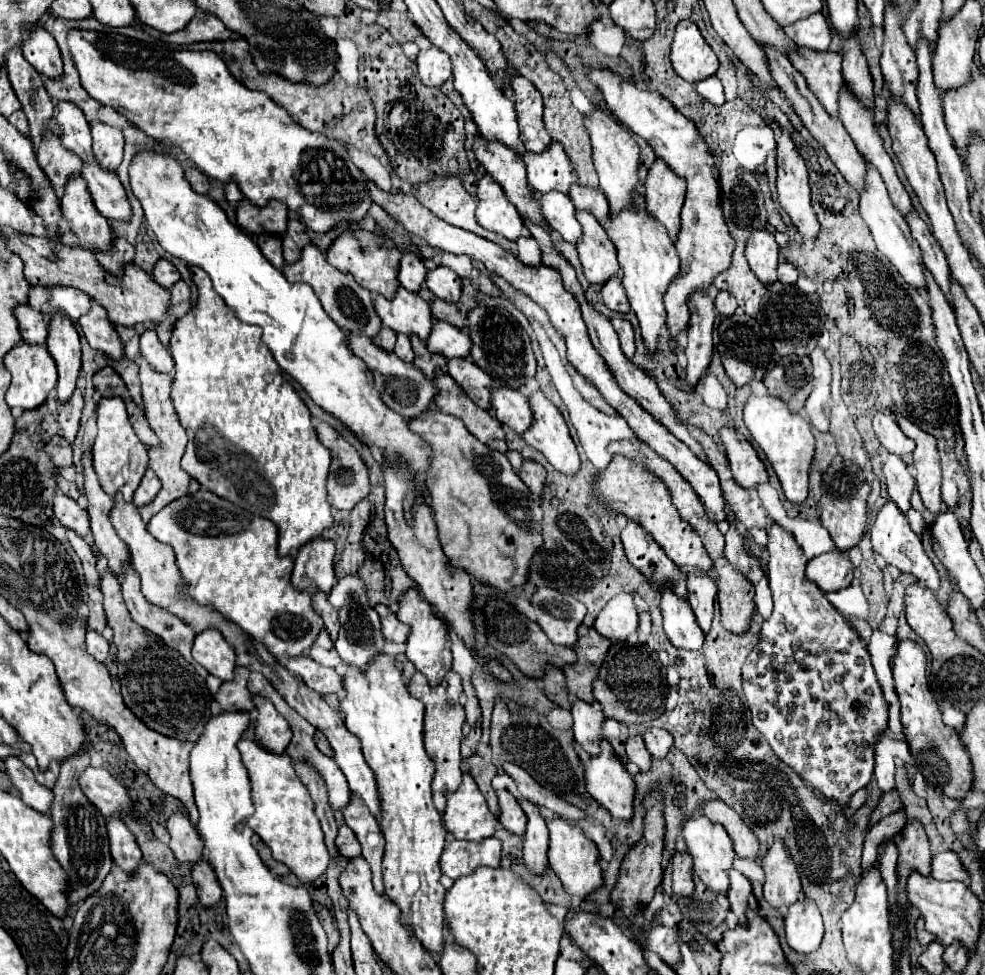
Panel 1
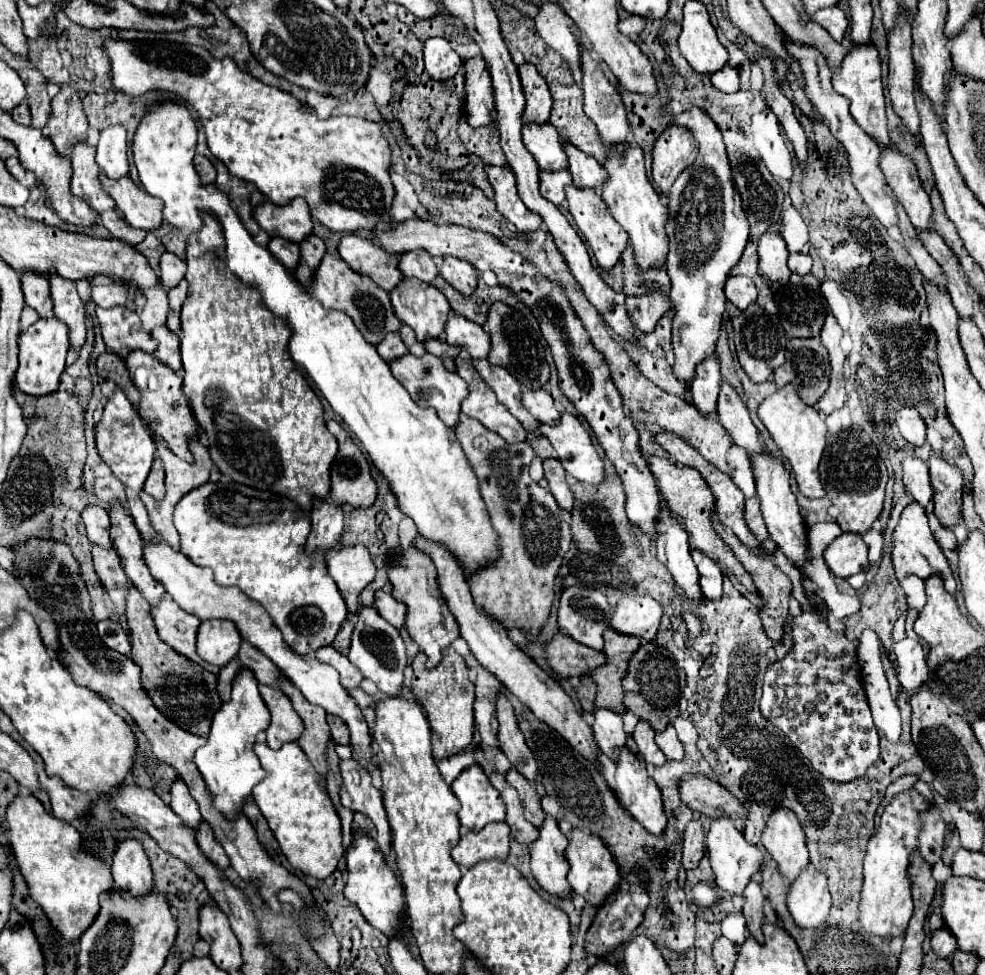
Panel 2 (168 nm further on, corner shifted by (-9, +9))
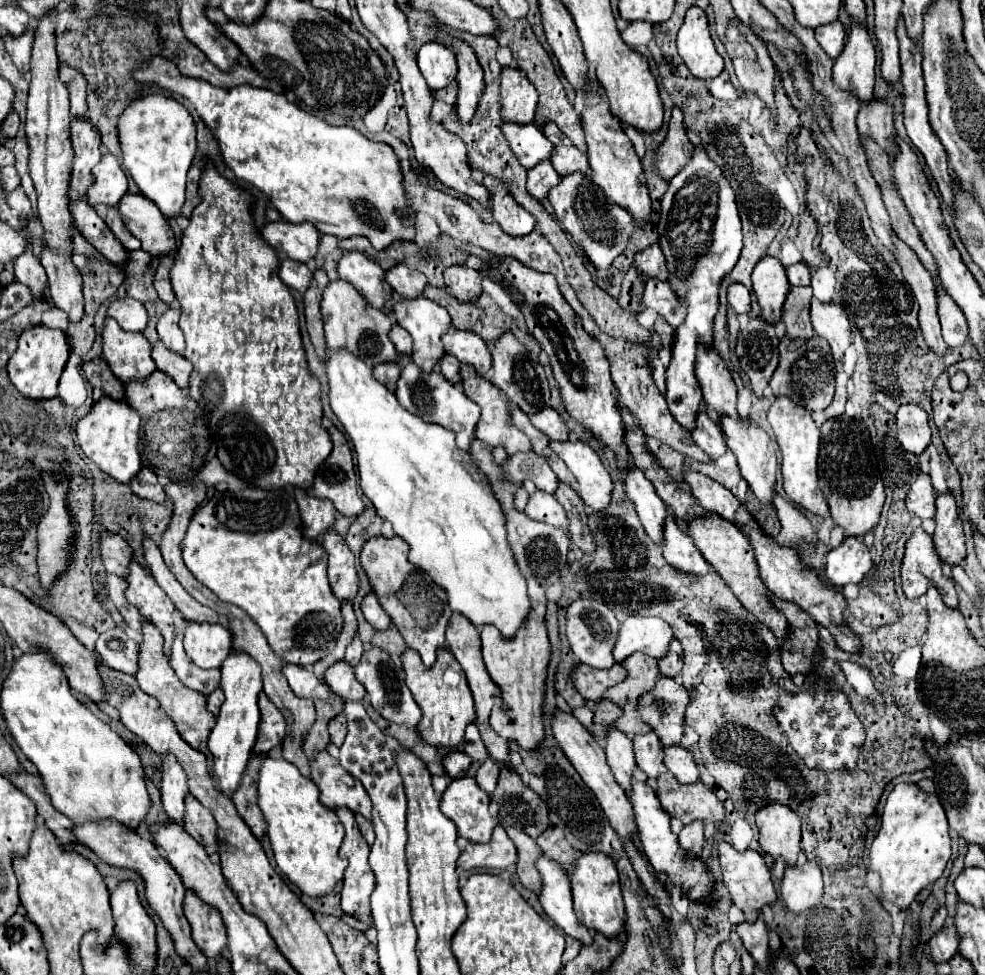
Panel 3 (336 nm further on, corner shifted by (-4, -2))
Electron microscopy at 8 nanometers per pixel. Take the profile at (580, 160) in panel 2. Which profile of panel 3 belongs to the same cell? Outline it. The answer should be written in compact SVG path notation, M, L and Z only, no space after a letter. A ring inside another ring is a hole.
M548 124L544 130L546 130L548 140L554 144L554 154L550 158L554 170L560 176L574 174L574 172L582 172L588 176L590 168L588 168L586 154L582 154L576 146L572 146L572 142L554 124Z

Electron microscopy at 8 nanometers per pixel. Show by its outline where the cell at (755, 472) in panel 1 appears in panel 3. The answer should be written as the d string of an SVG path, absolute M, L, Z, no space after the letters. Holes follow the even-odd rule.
M704 346L698 348L696 378L700 382L704 402L714 408L718 418L738 416L734 380L722 358L714 352L714 348L704 348Z

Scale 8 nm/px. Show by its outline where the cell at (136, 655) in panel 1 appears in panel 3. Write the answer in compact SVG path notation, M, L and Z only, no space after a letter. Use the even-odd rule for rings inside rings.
M142 622L142 644L140 644L140 658L138 658L138 674L136 674L136 680L138 680L138 686L154 696L158 702L160 702L160 708L172 718L172 722L176 724L176 730L178 734L196 750L200 752L206 752L206 740L208 740L208 734L210 730L214 728L216 724L216 716L214 714L208 714L206 710L206 696L204 694L198 694L196 690L190 690L186 688L178 678L176 674L172 672L166 656L164 656L164 650L162 650L162 634L158 632L158 628L152 624L152 622Z

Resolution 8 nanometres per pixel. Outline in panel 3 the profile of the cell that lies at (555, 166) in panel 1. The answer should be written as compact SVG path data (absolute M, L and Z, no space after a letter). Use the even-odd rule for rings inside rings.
M506 122L502 126L502 132L504 132L512 152L516 154L516 158L520 160L520 164L526 170L534 168L542 160L550 160L552 144L536 124L518 126L518 124Z

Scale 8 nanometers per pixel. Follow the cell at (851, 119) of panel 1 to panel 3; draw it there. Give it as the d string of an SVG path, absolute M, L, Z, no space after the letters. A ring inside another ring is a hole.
M852 24L848 42L842 54L836 58L832 70L834 86L854 94L862 104L868 104L872 102L870 82L874 88L874 68L876 68L874 44L864 26Z

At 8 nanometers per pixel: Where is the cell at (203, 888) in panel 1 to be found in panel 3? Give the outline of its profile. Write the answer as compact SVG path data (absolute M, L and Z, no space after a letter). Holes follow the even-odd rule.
M192 796L186 798L186 820L184 830L204 846L212 862L218 862L218 842L216 842L216 822L210 810L202 808Z

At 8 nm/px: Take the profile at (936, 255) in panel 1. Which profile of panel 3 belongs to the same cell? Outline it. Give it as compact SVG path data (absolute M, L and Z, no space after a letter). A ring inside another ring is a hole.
M872 100L868 106L862 106L858 112L858 132L860 138L874 138L882 150L886 150L890 162L898 156L896 128L892 124L892 106Z

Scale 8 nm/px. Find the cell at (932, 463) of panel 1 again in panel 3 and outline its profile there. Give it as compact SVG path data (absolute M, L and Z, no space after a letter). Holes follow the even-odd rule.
M952 492L938 494L934 520L936 520L936 530L932 538L938 556L948 564L958 564L966 556L966 548L964 548L962 520L958 516Z

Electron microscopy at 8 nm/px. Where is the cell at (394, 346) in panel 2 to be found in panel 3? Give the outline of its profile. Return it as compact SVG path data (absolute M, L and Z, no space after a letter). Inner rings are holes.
M398 362L378 364L378 366L374 366L374 376L376 376L378 382L382 382L388 390L394 392L396 380L398 380L398 376L400 376L400 364L398 364Z

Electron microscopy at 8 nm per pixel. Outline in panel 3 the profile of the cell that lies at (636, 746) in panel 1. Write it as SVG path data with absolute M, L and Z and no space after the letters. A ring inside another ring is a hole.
M654 732L638 734L638 736L634 736L632 742L634 742L636 764L638 764L638 768L642 768L646 772L648 778L658 778L660 774L666 772L666 766L662 762L662 758L664 758L662 744Z

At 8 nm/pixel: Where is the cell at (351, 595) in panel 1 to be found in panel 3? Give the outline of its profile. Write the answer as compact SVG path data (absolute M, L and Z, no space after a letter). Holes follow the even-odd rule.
M376 646L372 650L366 650L362 654L360 664L354 668L354 674L356 674L358 682L366 688L368 700L374 706L374 710L378 710L388 722L396 722L396 724L410 722L412 726L416 726L420 722L422 712L420 712L418 704L414 702L410 690L404 684L404 672L396 672L396 666L394 666L390 654L386 654L386 650L376 648Z

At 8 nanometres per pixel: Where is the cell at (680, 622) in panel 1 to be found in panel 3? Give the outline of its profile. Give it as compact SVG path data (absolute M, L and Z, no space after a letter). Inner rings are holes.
M630 470L626 476L626 494L634 502L640 522L650 536L650 540L658 546L664 544L664 520L668 516L666 504L658 498L654 486L640 470Z

